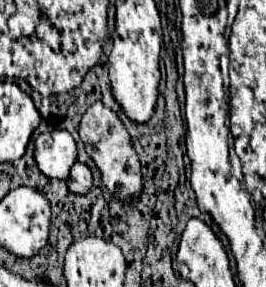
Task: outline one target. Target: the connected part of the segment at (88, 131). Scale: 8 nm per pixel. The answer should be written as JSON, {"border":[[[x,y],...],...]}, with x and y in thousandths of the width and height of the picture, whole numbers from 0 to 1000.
{"border":[[[380,359],[342,366],[320,387],[312,415],[305,415],[297,477],[320,505],[320,526],[342,540],[342,554],[372,582],[380,617],[387,617],[387,645],[425,679],[440,679],[447,693],[470,693],[470,686],[515,679],[530,666],[530,645],[538,645],[538,631],[530,631],[530,568],[523,568],[523,547],[515,547],[508,519],[492,512],[492,477],[485,477],[470,436],[455,429],[432,390],[402,380]]]}

